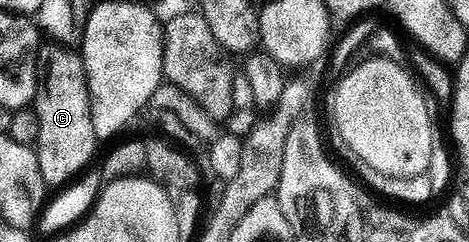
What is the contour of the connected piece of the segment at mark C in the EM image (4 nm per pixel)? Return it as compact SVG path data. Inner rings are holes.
M56 42L42 43L37 49L37 63L37 93L33 96L31 107L39 118L39 138L35 145L39 174L43 174L46 185L64 186L90 167L89 159L99 147L95 126L91 126L85 67L76 47Z

